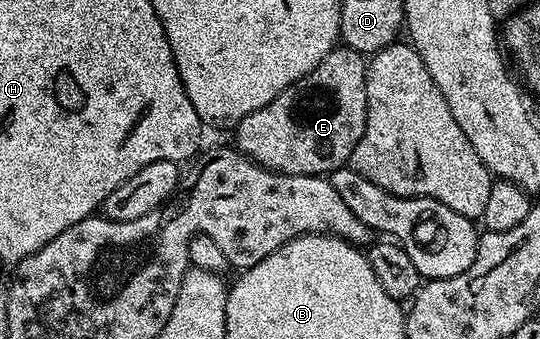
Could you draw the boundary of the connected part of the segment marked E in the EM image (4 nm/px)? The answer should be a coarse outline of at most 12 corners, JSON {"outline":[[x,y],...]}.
{"outline":[[335,47],[235,127],[257,165],[329,175],[367,123],[366,58]]}

